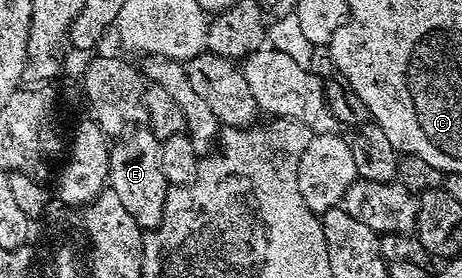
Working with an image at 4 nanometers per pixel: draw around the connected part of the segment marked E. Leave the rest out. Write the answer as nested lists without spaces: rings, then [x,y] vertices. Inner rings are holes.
[[[137,128],[132,131],[129,142],[117,140],[110,145],[110,164],[108,189],[119,196],[123,208],[135,216],[135,220],[141,226],[142,231],[148,232],[156,229],[161,223],[165,201],[171,189],[170,182],[165,179],[165,173],[161,167],[161,147],[158,138],[148,128]]]

